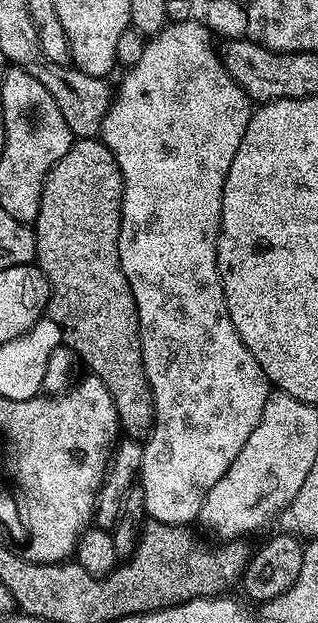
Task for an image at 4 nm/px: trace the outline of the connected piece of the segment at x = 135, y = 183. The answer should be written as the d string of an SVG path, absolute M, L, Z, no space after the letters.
M197 20L166 24L164 30L146 41L143 58L139 58L139 62L135 62L135 66L124 73L125 77L122 78L121 85L115 88L114 100L103 118L99 133L100 139L113 152L125 183L125 189L121 195L121 229L117 243L119 262L123 266L123 274L135 298L141 331L141 353L145 363L145 373L153 391L153 430L148 440L144 441L143 462L139 473L139 483L145 499L145 514L150 520L178 526L189 526L197 520L199 510L203 506L203 498L209 493L211 486L215 486L215 482L219 482L219 478L227 474L227 466L235 462L235 454L243 450L243 442L251 438L251 430L259 426L259 418L263 418L263 406L271 394L269 379L263 374L259 362L255 362L251 350L243 346L227 314L227 302L217 269L217 235L221 232L223 186L227 178L227 170L231 170L231 161L235 159L235 150L239 150L239 142L243 142L247 122L253 117L253 108L248 94L234 82L225 68L218 49L217 52L213 49L213 43L215 43L214 37Z

